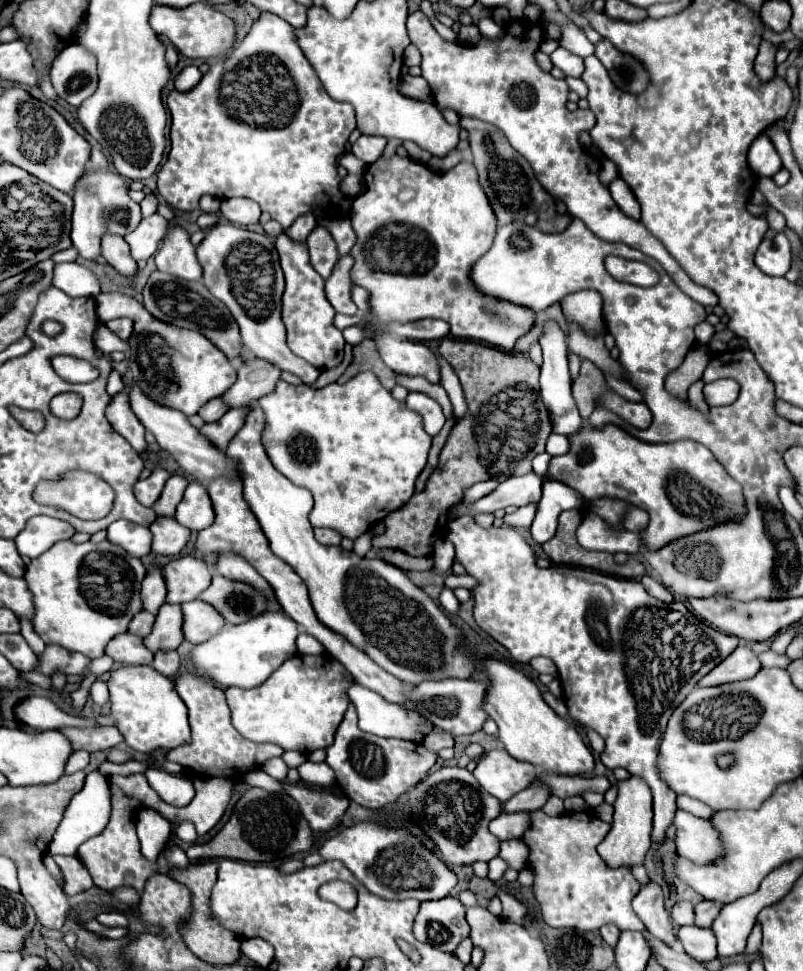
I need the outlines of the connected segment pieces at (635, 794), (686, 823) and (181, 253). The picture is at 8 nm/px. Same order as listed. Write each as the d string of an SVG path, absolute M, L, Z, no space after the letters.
M630 776L616 784L618 798L614 802L614 822L612 830L598 846L598 854L606 860L608 866L634 866L642 864L646 852L650 850L650 832L652 832L652 792L640 776Z
M676 810L672 824L676 826L676 850L680 856L686 856L698 864L710 864L710 860L722 854L718 834L708 820Z
M172 226L156 252L156 266L162 272L178 276L182 280L202 280L202 266L196 260L196 248L190 242L186 230Z

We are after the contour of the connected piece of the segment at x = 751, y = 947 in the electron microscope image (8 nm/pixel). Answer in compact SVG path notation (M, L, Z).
M756 924L754 930L752 930L752 934L750 934L750 938L748 938L748 946L746 946L744 952L746 952L746 954L754 954L754 952L758 952L760 942L762 942L762 930L760 930L760 924Z

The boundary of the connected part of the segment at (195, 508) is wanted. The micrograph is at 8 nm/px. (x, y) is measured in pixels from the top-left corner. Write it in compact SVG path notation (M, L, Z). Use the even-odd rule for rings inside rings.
M190 482L186 488L186 496L176 508L176 520L186 524L190 530L204 530L214 522L214 508L208 496L208 490L200 482Z

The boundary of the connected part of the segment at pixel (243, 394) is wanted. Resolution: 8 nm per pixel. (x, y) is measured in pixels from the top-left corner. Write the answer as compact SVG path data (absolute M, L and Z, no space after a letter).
M250 358L238 368L238 380L230 390L222 396L226 398L226 404L230 408L248 406L250 402L258 400L260 396L266 396L274 392L282 370L268 360L262 358Z

